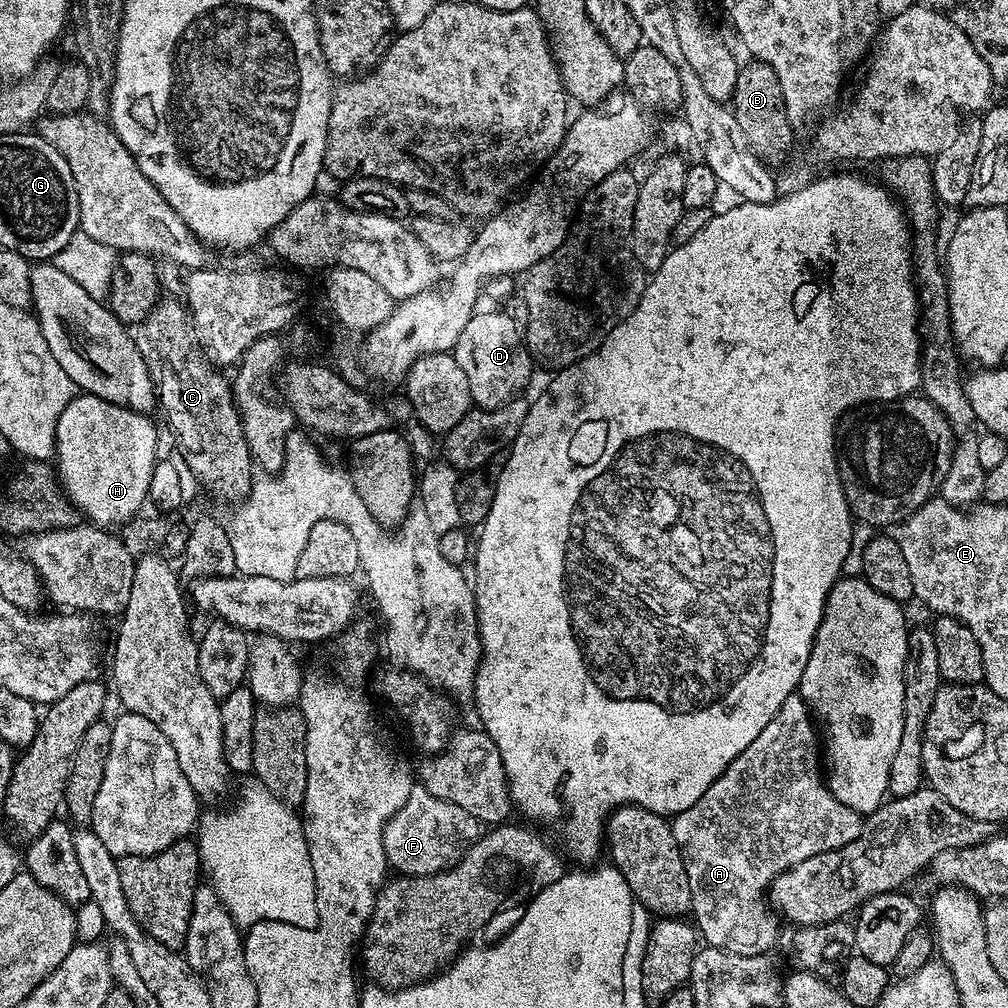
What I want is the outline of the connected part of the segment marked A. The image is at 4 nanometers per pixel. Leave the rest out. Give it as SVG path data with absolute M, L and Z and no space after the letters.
M799 694L786 698L778 714L770 718L766 730L762 730L762 734L758 734L758 738L754 738L754 742L750 742L750 746L726 766L710 790L706 790L690 810L682 810L671 821L690 882L690 914L696 918L695 927L707 947L743 956L771 953L780 936L777 917L766 903L766 893L774 878L798 866L798 862L814 858L814 854L841 848L858 838L861 813L850 810L850 806L842 806L828 788L822 775L818 732L812 729L812 724L814 720L804 699Z

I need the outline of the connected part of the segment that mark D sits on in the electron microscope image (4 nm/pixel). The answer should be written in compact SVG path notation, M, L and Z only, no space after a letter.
M473 312L462 334L458 334L454 355L458 366L462 366L466 373L470 398L477 408L497 408L517 399L532 376L534 357L524 342L517 321L515 324L504 312Z

